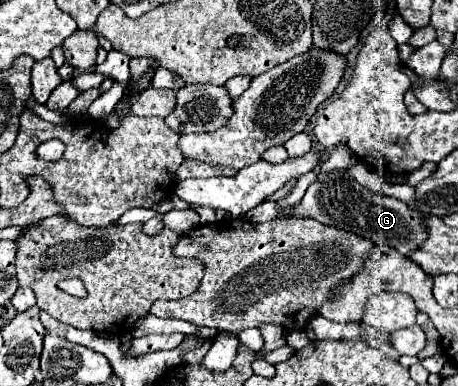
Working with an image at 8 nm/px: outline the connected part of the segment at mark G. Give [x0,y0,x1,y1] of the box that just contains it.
[293,169,427,257]

